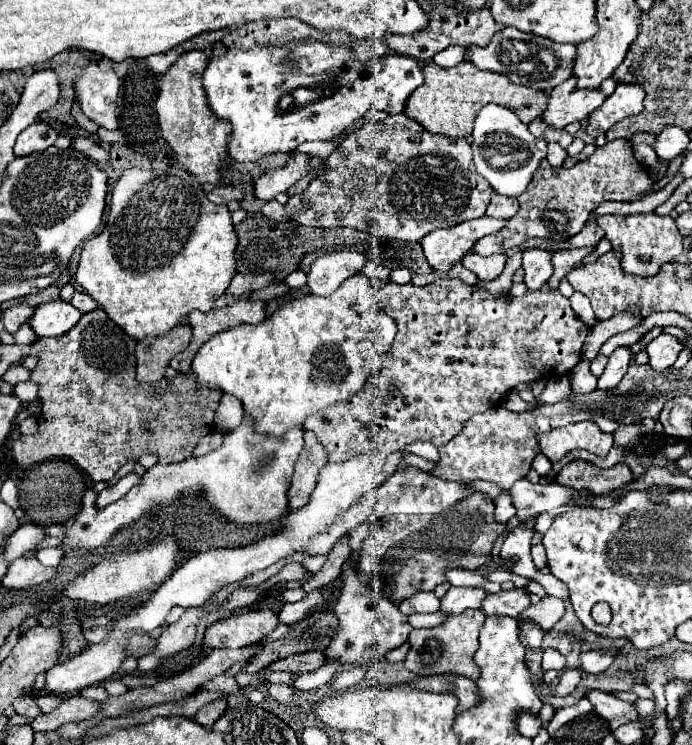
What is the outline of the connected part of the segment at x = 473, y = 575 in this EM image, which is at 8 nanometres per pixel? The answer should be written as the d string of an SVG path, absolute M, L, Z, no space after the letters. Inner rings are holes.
M446 569L446 581L454 587L478 587L486 593L500 593L500 583L492 583L486 575L480 575L470 569Z

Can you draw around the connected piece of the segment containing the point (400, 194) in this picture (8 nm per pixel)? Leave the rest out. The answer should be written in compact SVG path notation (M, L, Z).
M404 113L388 115L380 123L366 123L356 133L340 141L334 153L326 159L328 169L318 179L310 181L308 189L292 195L286 203L292 221L310 227L352 227L372 235L382 235L398 241L420 241L434 229L454 227L468 219L484 215L492 187L472 169L472 149L468 139L450 139L426 131L420 123Z

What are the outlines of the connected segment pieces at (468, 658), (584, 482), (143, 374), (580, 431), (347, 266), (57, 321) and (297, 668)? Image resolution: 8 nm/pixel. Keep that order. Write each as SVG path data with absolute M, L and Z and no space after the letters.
M466 609L460 615L450 615L442 625L432 629L414 629L410 633L410 651L406 653L404 667L410 673L418 675L444 675L444 673L456 673L462 677L468 677L472 681L478 679L480 669L472 661L476 649L478 649L478 633L484 625L486 617L478 609Z
M576 459L562 467L562 471L556 475L556 481L568 487L588 487L596 495L606 495L612 489L620 489L632 483L634 477L626 463L618 463L610 469L602 469L590 461Z
M176 325L164 337L148 337L136 345L136 379L160 381L168 367L168 361L180 353L192 337L190 325Z
M580 421L568 427L554 429L550 433L540 433L538 443L540 451L554 463L574 449L586 449L600 457L606 457L614 439L610 433L602 433L594 421Z
M334 251L318 257L308 271L310 294L330 295L342 281L356 275L366 263L366 257L356 251Z
M56 299L50 303L38 305L28 323L38 337L58 337L68 333L68 329L72 329L80 317L82 313L76 307Z
M308 651L308 653L298 653L298 655L290 655L286 659L274 661L272 665L268 665L266 669L272 671L292 671L292 673L306 673L306 671L314 671L318 667L326 665L326 657L322 651Z

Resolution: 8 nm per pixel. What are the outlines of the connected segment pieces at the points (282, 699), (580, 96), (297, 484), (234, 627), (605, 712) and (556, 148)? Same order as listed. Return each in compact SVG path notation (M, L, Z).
M278 683L278 685L268 685L268 695L270 695L272 699L276 699L278 703L284 703L284 705L286 705L286 701L292 697L292 693L294 693L294 689L292 689L290 685L282 685L282 683Z
M570 77L568 81L560 83L550 93L550 101L542 113L542 121L554 129L564 129L568 123L584 121L590 117L604 103L604 93L600 89L586 91L576 87L576 79Z
M312 431L304 433L304 449L294 465L294 473L290 479L290 489L288 489L288 505L292 511L302 509L308 499L310 493L316 487L318 481L318 471L320 467L326 465L326 449L324 445L318 443L316 435Z
M268 609L230 615L226 619L212 623L206 629L204 645L210 649L256 645L276 625L278 625L278 615Z
M590 689L584 693L584 697L592 703L594 711L598 715L602 715L610 729L618 729L620 725L632 721L632 719L638 719L638 713L634 711L634 707L626 701L620 701L616 697L612 697L610 693L604 693L604 691L596 691L596 689Z
M556 143L548 145L548 157L546 159L550 161L550 165L562 165L566 157L568 157L568 153L560 145L556 145Z

